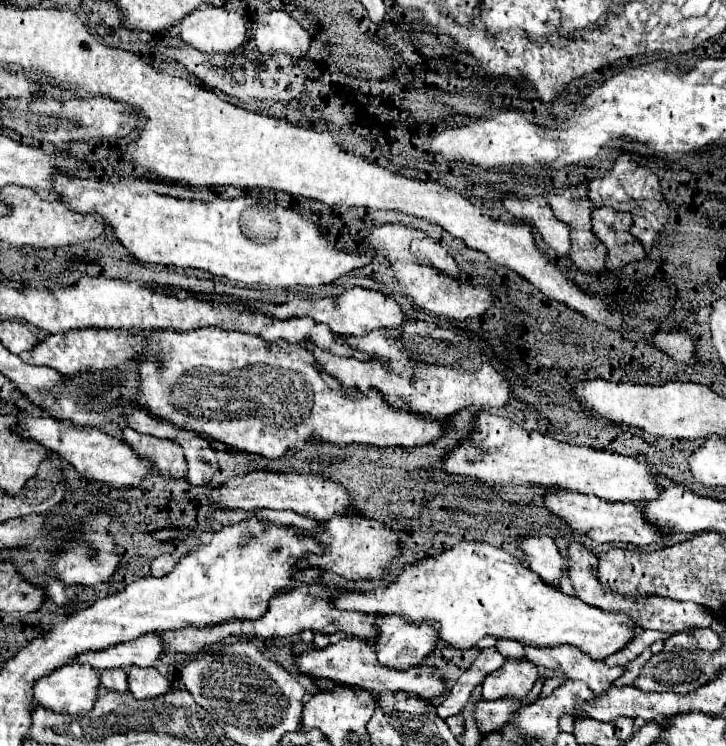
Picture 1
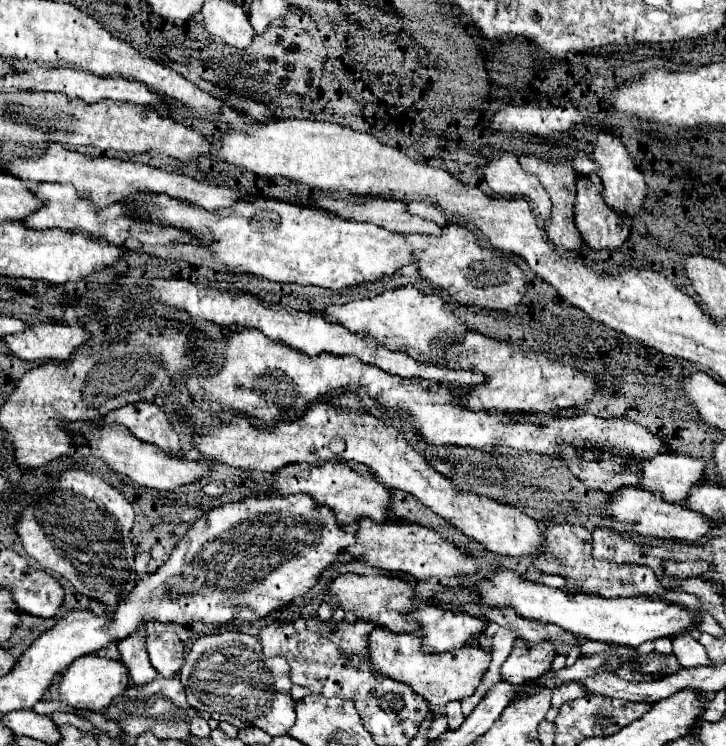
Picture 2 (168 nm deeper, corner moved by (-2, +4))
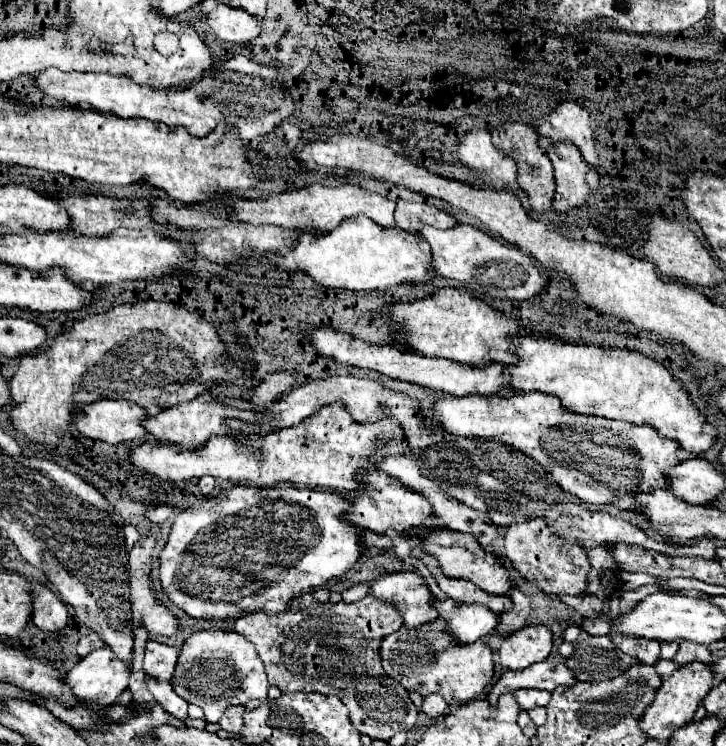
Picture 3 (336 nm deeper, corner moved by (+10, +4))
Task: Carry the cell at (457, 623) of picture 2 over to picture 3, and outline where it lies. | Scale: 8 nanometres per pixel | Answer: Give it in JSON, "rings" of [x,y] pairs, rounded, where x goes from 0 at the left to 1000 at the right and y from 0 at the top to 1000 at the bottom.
{"rings":[[[623,802],[601,807],[606,828],[614,831],[620,850],[634,861],[656,861],[686,839],[686,826],[667,810],[639,810]]]}

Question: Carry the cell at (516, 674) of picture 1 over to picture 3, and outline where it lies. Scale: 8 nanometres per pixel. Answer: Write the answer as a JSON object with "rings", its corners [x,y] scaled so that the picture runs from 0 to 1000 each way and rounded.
{"rings":[[[730,836],[694,855],[689,869],[689,890],[705,898],[727,895],[747,887],[760,874],[760,847],[749,836]]]}

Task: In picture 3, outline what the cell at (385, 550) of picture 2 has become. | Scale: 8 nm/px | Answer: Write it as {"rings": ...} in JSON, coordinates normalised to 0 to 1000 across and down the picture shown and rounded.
{"rings":[[[601,710],[584,721],[576,721],[576,729],[590,743],[598,743],[603,748],[606,761],[620,775],[645,775],[667,794],[675,794],[683,799],[700,799],[702,791],[708,788],[708,780],[705,780],[700,764],[683,751],[680,743],[664,737],[664,732],[656,727],[656,721],[650,721],[650,716],[636,716],[636,713],[623,713],[623,710]]]}

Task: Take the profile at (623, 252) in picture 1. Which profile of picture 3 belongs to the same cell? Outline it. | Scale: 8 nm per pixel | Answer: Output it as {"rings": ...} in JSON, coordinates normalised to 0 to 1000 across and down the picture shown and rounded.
{"rings":[[[763,190],[752,201],[755,212],[763,220],[766,239],[766,260],[763,260],[763,282],[782,284],[807,271],[815,257],[815,247],[821,247],[824,233],[804,217],[799,201],[785,196],[785,190]]]}

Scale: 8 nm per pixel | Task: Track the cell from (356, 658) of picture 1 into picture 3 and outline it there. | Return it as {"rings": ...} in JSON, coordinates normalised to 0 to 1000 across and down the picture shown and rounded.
{"rings":[[[606,828],[576,842],[554,839],[548,847],[532,853],[523,879],[532,903],[548,912],[562,928],[576,928],[579,933],[606,930],[620,946],[658,936],[680,906],[678,869],[667,858],[650,863],[628,861]]]}

